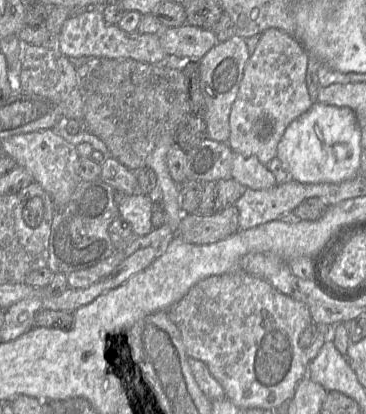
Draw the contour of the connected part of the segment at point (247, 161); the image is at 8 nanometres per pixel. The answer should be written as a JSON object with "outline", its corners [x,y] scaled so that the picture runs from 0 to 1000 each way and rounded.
{"outline":[[[650,370],[637,372],[634,430],[691,459],[735,457],[757,447],[749,423],[699,377]]]}

